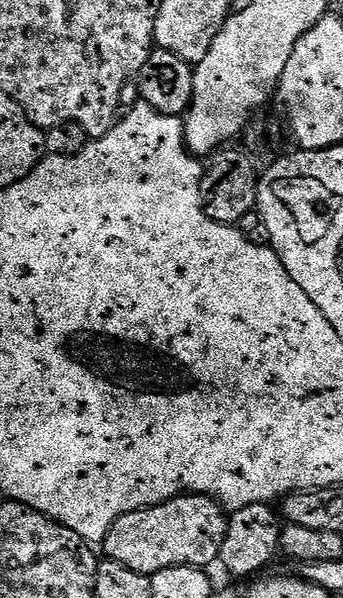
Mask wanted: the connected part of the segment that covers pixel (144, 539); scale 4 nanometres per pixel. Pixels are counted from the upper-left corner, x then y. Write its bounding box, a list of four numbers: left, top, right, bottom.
[104,494,228,576]

